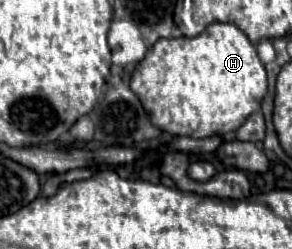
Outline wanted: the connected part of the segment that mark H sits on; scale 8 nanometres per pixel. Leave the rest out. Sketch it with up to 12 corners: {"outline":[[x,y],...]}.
{"outline":[[235,24],[157,40],[131,90],[173,136],[227,136],[267,72]]}

